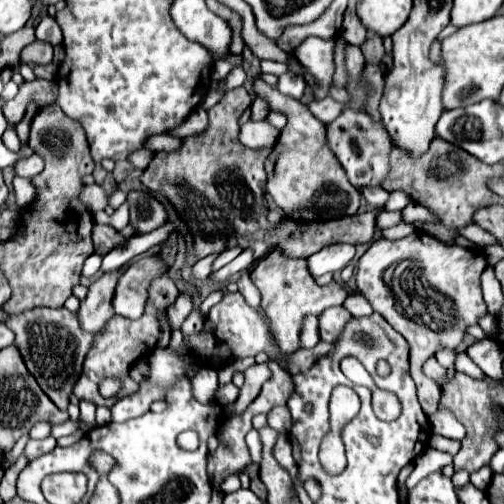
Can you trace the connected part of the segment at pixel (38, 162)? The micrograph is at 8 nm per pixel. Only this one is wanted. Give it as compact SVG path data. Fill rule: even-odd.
M33 153L33 155L27 157L27 159L19 159L19 161L15 163L15 175L17 175L17 177L33 179L33 177L39 175L41 171L43 171L43 159L41 159L37 153Z

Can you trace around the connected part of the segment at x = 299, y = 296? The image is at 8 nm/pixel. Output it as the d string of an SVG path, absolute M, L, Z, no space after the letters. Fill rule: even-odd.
M273 251L265 259L261 259L251 271L251 279L261 291L261 307L271 321L271 331L275 335L275 341L279 341L279 349L283 353L293 353L299 349L299 331L305 315L321 315L327 307L343 305L347 297L345 289L335 281L323 287L317 285L309 275L305 259L287 259L279 251Z

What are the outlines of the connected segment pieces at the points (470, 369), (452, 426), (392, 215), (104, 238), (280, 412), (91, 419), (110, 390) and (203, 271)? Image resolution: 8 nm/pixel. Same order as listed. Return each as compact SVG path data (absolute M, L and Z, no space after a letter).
M455 353L455 363L453 365L455 365L457 371L463 371L463 373L467 373L471 377L483 377L481 369L467 357L467 353Z
M439 409L435 415L429 417L433 433L439 433L449 439L463 439L465 437L465 427L449 413L447 409Z
M384 211L381 212L376 218L376 226L380 228L380 230L397 225L400 222L402 222L401 211Z
M95 225L93 227L93 243L95 243L95 251L99 255L105 255L107 251L123 245L123 237L111 227L111 225Z
M273 407L267 413L267 425L277 431L287 431L291 427L291 413L287 407Z
M81 401L79 403L79 409L81 409L81 421L89 423L91 427L95 427L95 405L89 403L89 401Z
M107 379L99 383L99 392L105 398L116 397L122 388L122 383L119 379Z
M215 253L215 255L207 255L207 257L203 257L201 261L197 261L195 265L193 265L193 277L195 279L205 279L205 277L209 277L211 273L213 273L213 261L219 257L219 253Z

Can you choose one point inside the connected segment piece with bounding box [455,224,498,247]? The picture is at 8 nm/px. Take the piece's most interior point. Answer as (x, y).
(473, 233)

